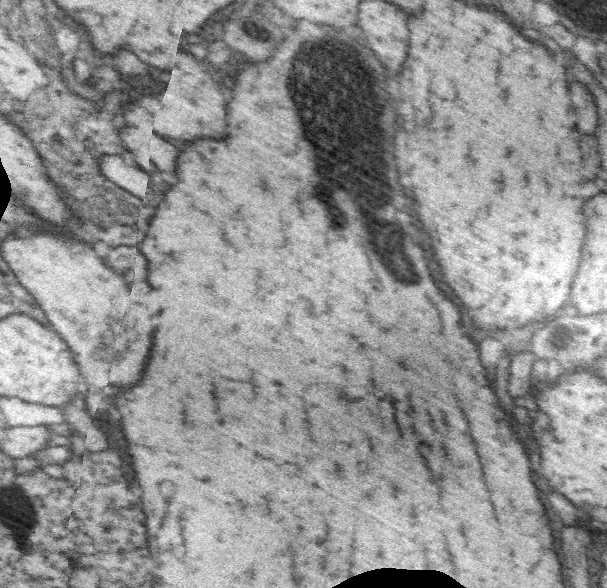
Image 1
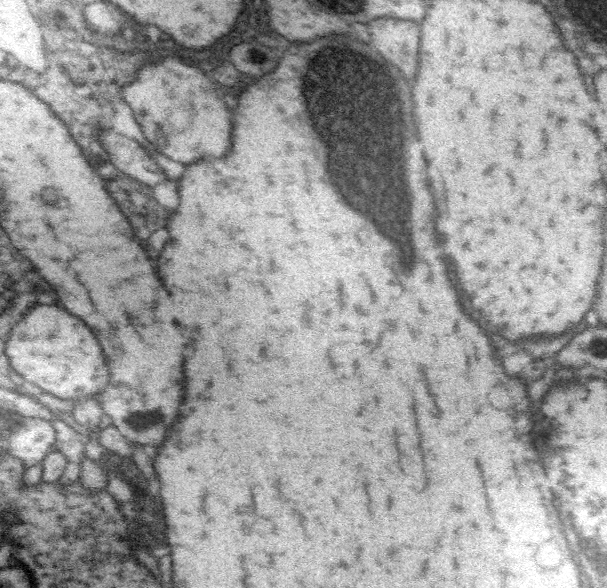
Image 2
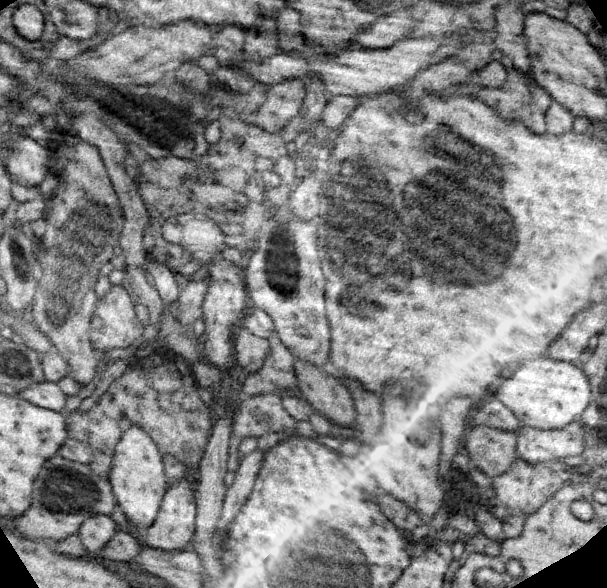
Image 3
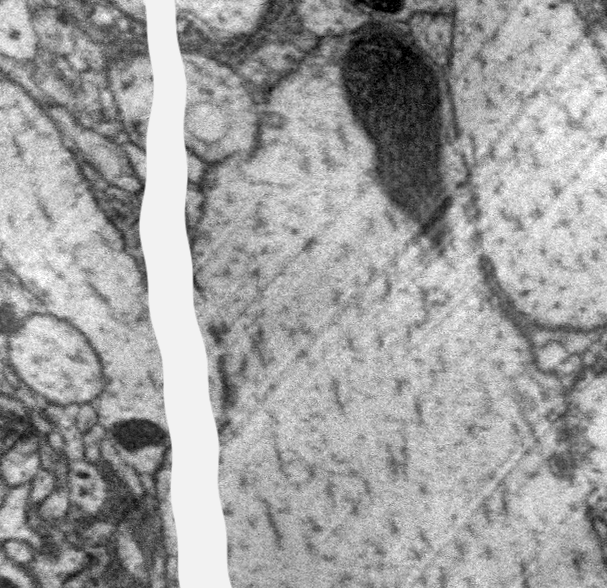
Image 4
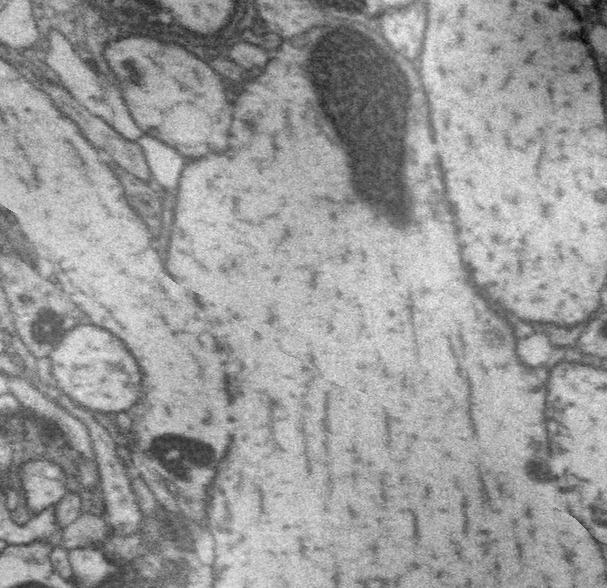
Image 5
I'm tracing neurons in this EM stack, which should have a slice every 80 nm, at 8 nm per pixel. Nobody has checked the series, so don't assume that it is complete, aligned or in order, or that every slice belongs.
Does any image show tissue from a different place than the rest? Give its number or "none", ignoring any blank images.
3

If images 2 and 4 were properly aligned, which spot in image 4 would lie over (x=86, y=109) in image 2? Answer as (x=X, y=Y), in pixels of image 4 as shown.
(x=71, y=112)

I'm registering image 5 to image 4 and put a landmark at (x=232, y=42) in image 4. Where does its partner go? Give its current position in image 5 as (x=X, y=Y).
(x=200, y=38)

